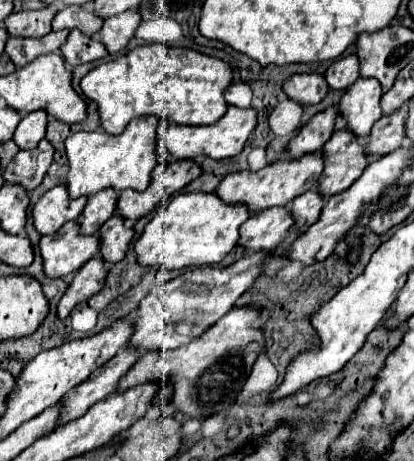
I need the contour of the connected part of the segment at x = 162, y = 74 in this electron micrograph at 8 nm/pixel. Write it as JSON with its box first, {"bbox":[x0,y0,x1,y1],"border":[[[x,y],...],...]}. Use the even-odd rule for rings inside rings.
{"bbox":[81,43,233,135],"border":[[[151,43],[151,45],[139,45],[127,51],[125,55],[119,55],[117,59],[93,67],[81,79],[81,91],[85,93],[85,97],[93,99],[99,105],[101,127],[111,135],[117,135],[129,125],[131,119],[149,113],[159,115],[167,123],[173,121],[181,125],[211,125],[219,121],[227,111],[227,101],[223,97],[223,91],[231,81],[233,81],[231,65],[217,57],[185,47],[165,47],[161,43]]]}

